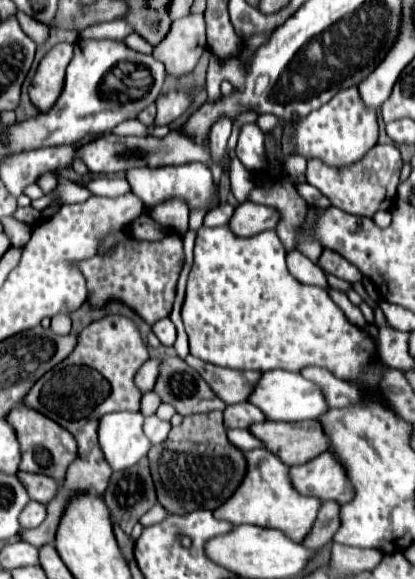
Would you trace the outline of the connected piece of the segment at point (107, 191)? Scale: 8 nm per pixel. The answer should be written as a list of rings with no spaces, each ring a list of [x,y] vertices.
[[[99,177],[89,181],[87,189],[91,189],[93,195],[103,195],[103,197],[119,197],[131,193],[127,179],[109,179],[109,177]]]

